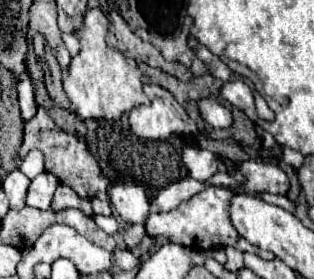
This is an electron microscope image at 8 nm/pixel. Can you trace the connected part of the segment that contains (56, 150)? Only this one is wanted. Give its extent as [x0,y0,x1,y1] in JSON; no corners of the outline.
[19,107,107,199]

